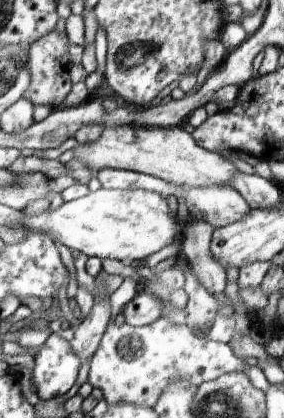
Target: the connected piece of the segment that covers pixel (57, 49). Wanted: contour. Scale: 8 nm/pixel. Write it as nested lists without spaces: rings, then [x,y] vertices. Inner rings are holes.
[[[62,19],[54,27],[54,31],[50,31],[48,35],[44,35],[37,42],[28,44],[28,61],[26,67],[30,71],[30,85],[22,95],[33,106],[50,106],[53,109],[62,107],[62,102],[70,89],[72,89],[72,81],[70,81],[70,59],[68,59],[68,37],[66,37],[66,20]]]

